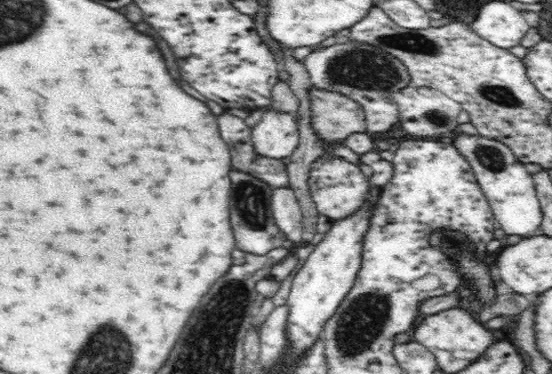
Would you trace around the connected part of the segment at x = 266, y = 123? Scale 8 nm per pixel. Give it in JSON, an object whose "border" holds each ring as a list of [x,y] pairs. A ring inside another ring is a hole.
{"border":[[[278,109],[264,110],[260,122],[251,127],[251,139],[254,150],[258,153],[260,160],[266,157],[269,159],[282,159],[289,157],[299,143],[299,126],[294,113]]]}

